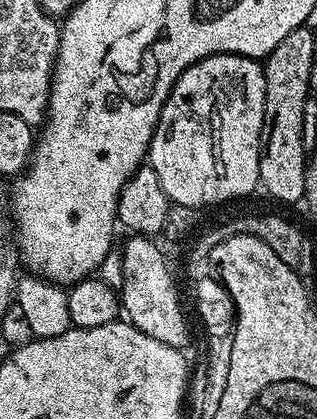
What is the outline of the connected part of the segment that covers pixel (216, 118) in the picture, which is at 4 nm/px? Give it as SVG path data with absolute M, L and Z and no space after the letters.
M208 56L195 62L175 82L169 91L167 102L159 114L159 122L155 126L155 134L149 143L147 164L154 168L158 175L158 184L165 191L173 204L207 209L208 204L221 204L224 200L237 200L240 196L249 196L259 188L259 154L261 153L261 131L263 130L263 114L265 113L265 70L262 61L252 60L250 56Z

